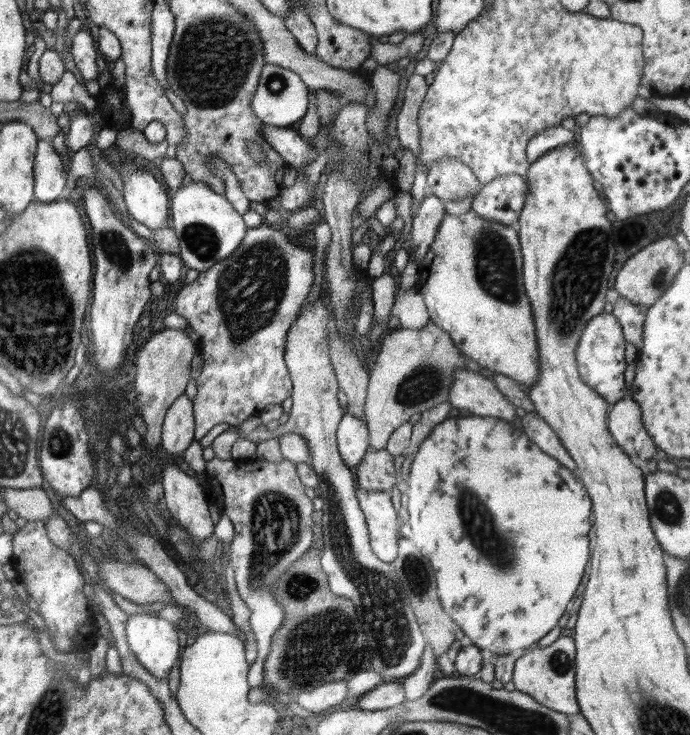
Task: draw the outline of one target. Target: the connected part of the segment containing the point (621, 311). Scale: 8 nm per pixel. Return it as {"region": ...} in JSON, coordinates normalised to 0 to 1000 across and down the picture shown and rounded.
{"region":[[[897,404],[886,424],[900,441],[906,465],[916,467],[925,478],[930,472],[936,423],[939,423],[936,416],[928,416],[904,404]]]}

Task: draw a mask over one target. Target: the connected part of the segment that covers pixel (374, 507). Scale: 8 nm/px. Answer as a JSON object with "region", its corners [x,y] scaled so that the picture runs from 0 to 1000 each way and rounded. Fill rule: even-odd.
{"region":[[[516,667],[520,687],[528,695],[536,743],[542,754],[554,765],[567,767],[577,756],[577,716],[575,693],[568,687],[565,671]]]}

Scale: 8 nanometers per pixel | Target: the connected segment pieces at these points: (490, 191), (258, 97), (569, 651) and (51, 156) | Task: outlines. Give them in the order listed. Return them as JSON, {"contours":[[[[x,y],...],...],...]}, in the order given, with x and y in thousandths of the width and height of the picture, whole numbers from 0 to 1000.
{"contours":[[[[736,237],[699,252],[684,273],[684,286],[697,297],[733,307],[752,301],[765,261],[762,244],[752,237]]],[[[387,88],[374,106],[370,132],[362,144],[383,169],[417,174],[443,155],[448,125],[443,114],[426,97],[403,88]]],[[[812,864],[810,868],[794,880],[774,879],[764,884],[762,890],[746,898],[741,935],[765,944],[784,961],[804,969],[823,973],[839,970],[839,959],[835,951],[833,936],[833,873],[826,865]]],[[[57,189],[49,211],[49,271],[86,272],[96,253],[97,233],[74,190]]]]}

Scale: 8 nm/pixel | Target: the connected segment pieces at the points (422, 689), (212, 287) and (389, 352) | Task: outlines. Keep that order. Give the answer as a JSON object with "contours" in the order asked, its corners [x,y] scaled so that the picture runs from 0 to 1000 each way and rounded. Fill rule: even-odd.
{"contours":[[[[617,879],[610,893],[609,906],[599,914],[597,920],[581,924],[587,940],[587,952],[600,954],[609,951],[629,925],[633,897],[626,890],[626,882]]],[[[394,306],[359,310],[348,336],[335,348],[304,362],[303,367],[290,369],[280,385],[258,397],[254,407],[255,427],[272,434],[287,454],[287,482],[296,493],[283,517],[283,599],[296,596],[313,577],[329,574],[333,580],[346,580],[358,569],[375,565],[388,550],[407,551],[423,539],[425,520],[412,490],[414,457],[432,433],[455,382],[454,343],[457,340],[425,333],[417,318],[407,317]]],[[[629,438],[600,450],[581,442],[557,449],[546,478],[542,502],[535,503],[528,566],[533,571],[535,607],[554,612],[568,588],[593,573],[600,562],[612,563],[649,544],[652,524],[658,518],[655,510],[661,502],[675,502],[675,495],[651,454]]]]}

